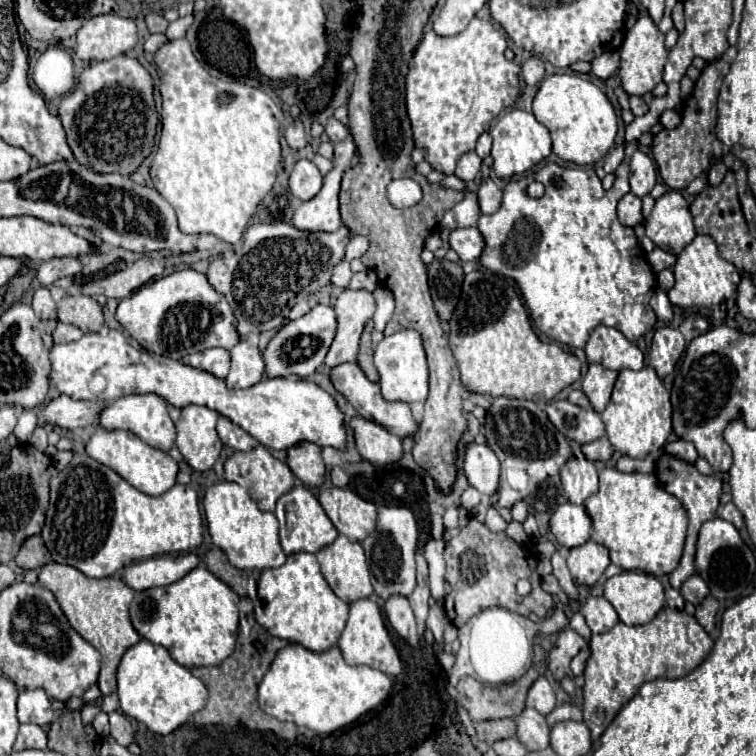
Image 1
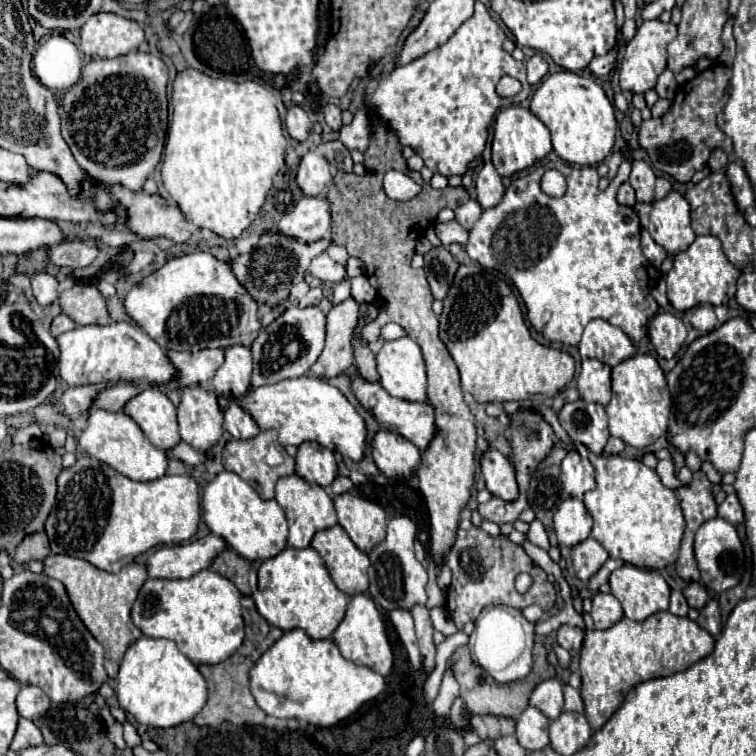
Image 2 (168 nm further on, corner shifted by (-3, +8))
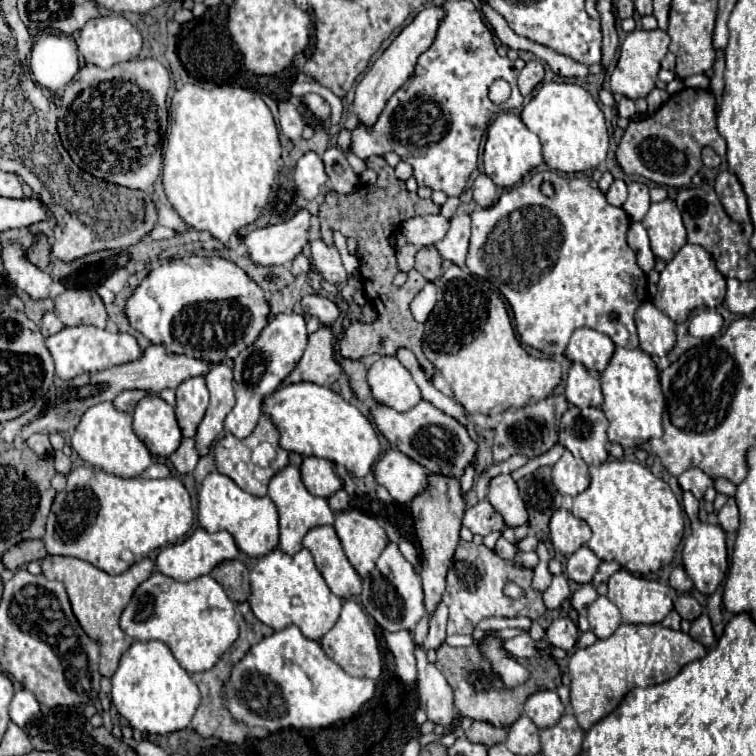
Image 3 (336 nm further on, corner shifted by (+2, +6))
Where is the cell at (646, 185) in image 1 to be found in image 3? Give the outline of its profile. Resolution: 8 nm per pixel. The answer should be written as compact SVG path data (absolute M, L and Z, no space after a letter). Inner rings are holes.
M633 182L629 184L629 196L625 200L625 204L621 206L627 216L633 220L633 222L641 222L649 210L651 202L649 202L649 188L641 182Z

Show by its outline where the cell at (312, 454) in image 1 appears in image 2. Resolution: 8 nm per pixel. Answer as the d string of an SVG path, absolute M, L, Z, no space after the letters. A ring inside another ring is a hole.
M316 442L300 444L296 454L296 474L306 482L328 486L338 474L334 454Z

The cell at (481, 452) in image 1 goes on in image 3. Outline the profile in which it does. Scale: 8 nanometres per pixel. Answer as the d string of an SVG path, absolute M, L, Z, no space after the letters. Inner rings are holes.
M501 474L501 476L491 480L487 500L503 516L503 520L509 528L517 528L517 526L527 524L529 516L527 516L525 502L519 494L519 488L517 488L515 480L509 474L507 476Z

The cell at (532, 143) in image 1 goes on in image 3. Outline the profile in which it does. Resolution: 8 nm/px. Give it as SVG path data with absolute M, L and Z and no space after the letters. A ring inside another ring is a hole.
M503 112L495 118L495 122L487 130L487 142L483 152L483 170L485 174L503 188L515 186L527 172L537 168L543 162L541 142L539 138L525 128L521 118L513 112Z

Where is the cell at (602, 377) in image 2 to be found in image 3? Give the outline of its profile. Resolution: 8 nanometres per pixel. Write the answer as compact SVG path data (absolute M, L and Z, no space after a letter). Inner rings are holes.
M573 364L565 382L565 398L577 408L585 408L585 406L599 408L603 404L599 372L587 370L583 368L583 364Z

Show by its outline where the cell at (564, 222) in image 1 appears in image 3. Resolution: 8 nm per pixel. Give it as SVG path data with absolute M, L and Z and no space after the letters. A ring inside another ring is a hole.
M551 170L537 172L529 180L505 190L493 206L479 208L471 214L467 268L471 274L487 278L495 288L499 288L513 310L521 342L531 348L547 354L563 354L571 332L581 326L607 334L615 346L637 348L639 340L633 314L635 308L647 300L647 280L643 270L637 266L635 252L625 242L629 224L631 220L623 208L607 204L605 194L591 188L585 174L559 176ZM543 182L551 182L557 192L553 196L545 196L541 192ZM611 312L617 312L619 318L609 320Z

